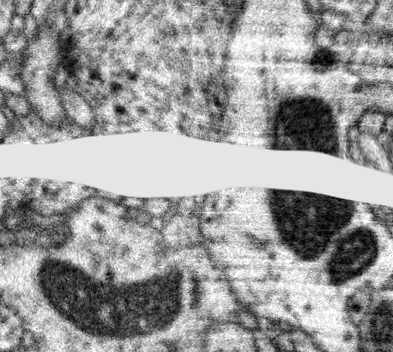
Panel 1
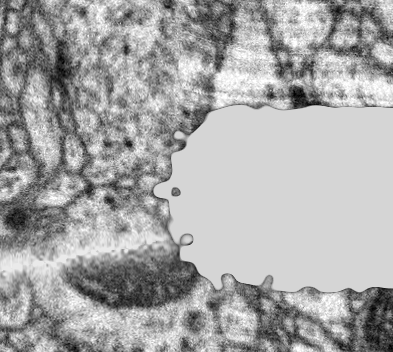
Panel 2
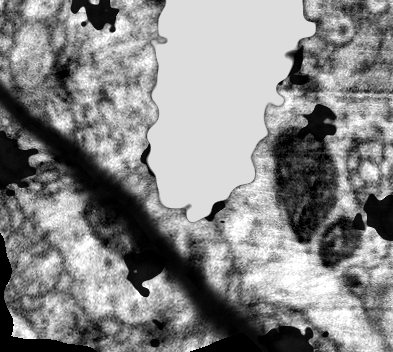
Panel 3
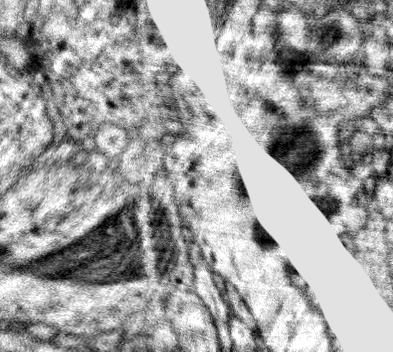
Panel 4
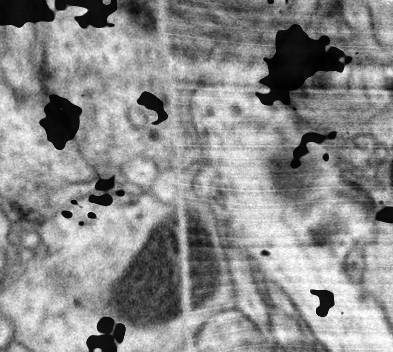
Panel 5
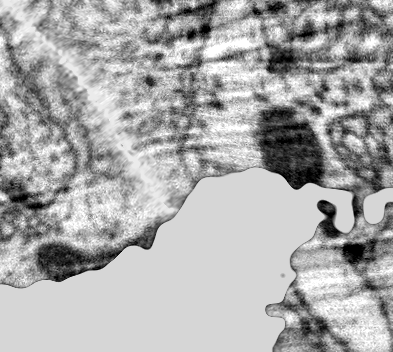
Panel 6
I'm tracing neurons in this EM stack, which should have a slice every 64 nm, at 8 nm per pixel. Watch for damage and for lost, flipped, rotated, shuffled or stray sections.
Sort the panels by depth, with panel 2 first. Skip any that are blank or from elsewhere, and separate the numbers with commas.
2, 1, 3, 6, 4, 5

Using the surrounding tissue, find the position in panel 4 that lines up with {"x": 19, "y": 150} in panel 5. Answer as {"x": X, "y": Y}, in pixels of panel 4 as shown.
{"x": 3, "y": 101}

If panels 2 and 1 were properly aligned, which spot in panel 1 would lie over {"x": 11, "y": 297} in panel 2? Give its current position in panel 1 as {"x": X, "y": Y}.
{"x": 4, "y": 323}

